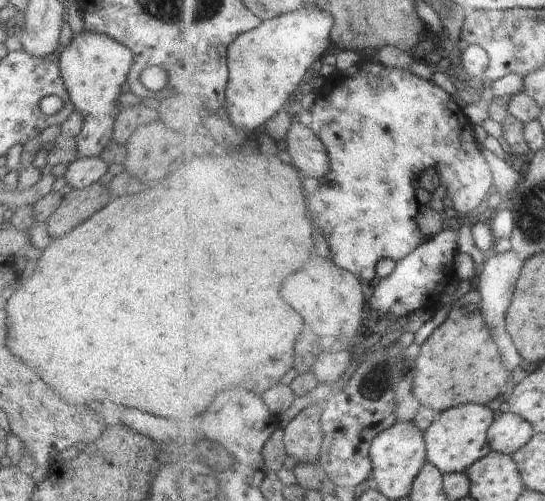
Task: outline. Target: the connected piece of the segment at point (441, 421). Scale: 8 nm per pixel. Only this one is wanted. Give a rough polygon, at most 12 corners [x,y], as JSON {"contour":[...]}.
{"contour":[[445,410],[426,431],[428,461],[467,472],[492,452],[497,411]]}

